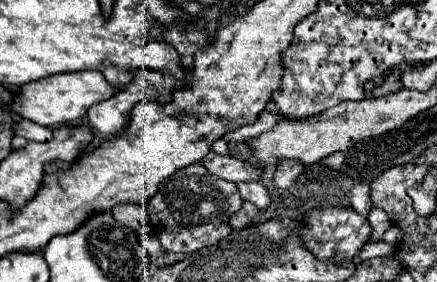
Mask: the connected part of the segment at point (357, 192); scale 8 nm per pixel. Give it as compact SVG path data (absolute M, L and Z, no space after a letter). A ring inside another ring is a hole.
M356 184L356 186L350 190L350 204L352 204L352 208L354 208L358 214L368 216L370 208L372 208L370 186L368 186L368 184Z

